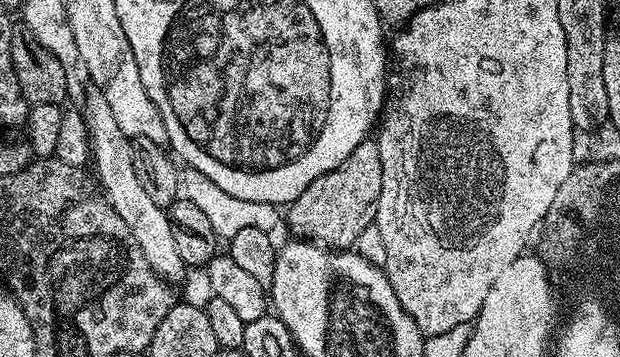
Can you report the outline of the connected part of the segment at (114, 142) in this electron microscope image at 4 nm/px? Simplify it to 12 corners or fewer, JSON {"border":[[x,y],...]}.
{"border":[[102,91],[82,112],[104,200],[122,215],[156,276],[183,279],[186,266],[166,210],[134,172],[133,138]]}

